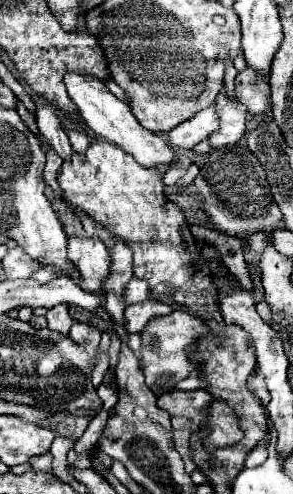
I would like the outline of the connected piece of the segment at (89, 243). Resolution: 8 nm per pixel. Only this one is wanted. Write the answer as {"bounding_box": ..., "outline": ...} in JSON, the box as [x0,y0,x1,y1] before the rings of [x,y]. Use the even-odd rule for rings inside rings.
{"bounding_box":[69,238,109,298],"outline":[[[69,238],[69,260],[81,276],[73,278],[83,290],[89,290],[105,298],[103,280],[109,274],[109,252],[101,240],[91,238]]]}

